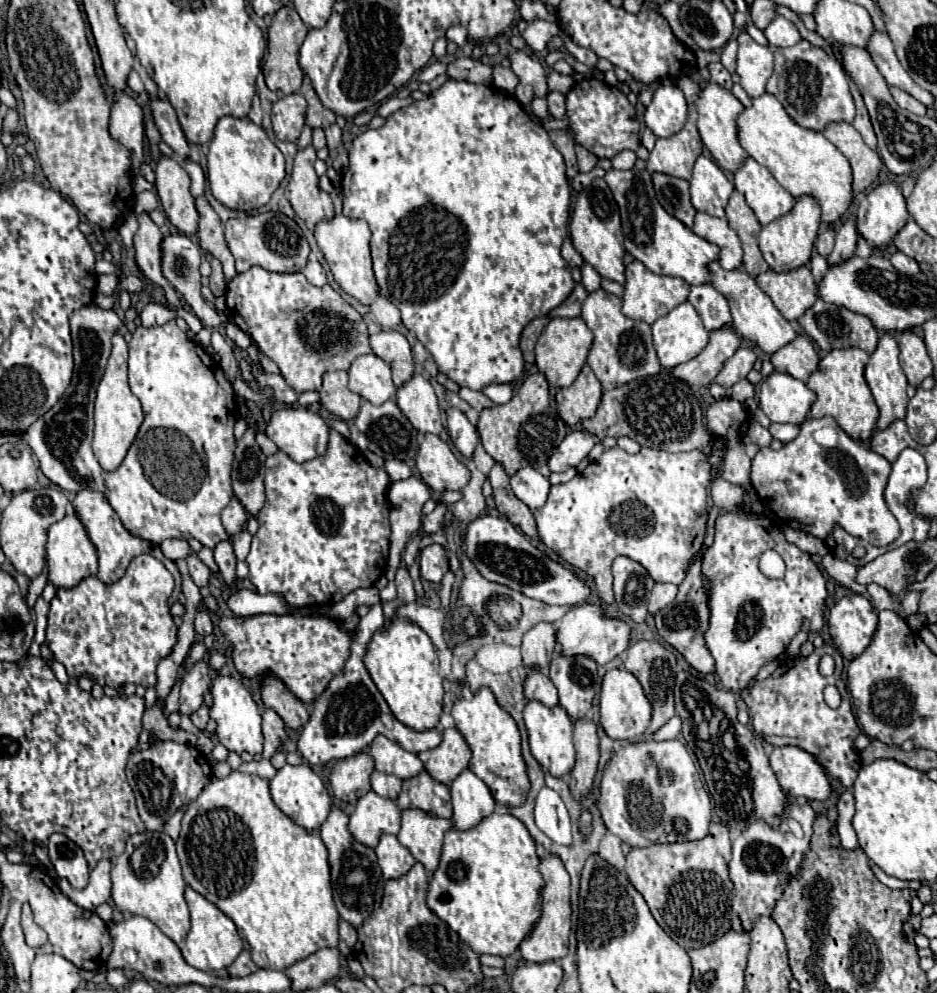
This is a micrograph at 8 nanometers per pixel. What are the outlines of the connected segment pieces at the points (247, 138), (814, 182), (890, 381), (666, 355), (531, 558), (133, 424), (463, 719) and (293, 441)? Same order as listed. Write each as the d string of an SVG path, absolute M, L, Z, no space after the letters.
M223 117L217 127L215 135L211 139L211 147L207 153L207 180L213 195L217 201L221 201L229 209L255 209L261 205L267 205L273 191L279 187L281 179L285 177L285 157L277 149L277 145L267 137L265 129L261 125L255 125L251 119L237 119L237 117Z
M763 93L763 95L751 99L751 107L745 107L737 117L737 137L739 137L741 147L759 165L767 167L771 171L771 175L791 195L817 195L817 199L821 203L821 211L823 211L823 221L833 223L847 211L847 207L851 203L851 197L853 197L851 195L851 179L853 177L851 177L849 161L845 159L845 155L841 155L841 151L837 151L837 147L833 147L833 143L829 143L829 139L823 137L823 133L811 131L811 129L805 129L805 127L797 125L773 95Z
M883 333L879 337L879 345L875 349L875 353L869 357L869 363L865 367L865 379L867 385L877 401L879 407L879 419L877 419L877 427L885 429L893 419L903 419L905 417L905 403L909 403L907 397L907 377L899 365L899 347L897 341L893 337L893 333Z
M681 303L653 323L653 345L661 367L673 369L679 363L693 359L705 349L707 343L709 333L689 303Z
M491 515L477 517L467 531L467 555L469 559L473 559L481 575L485 575L485 579L507 585L547 605L573 607L583 603L591 593L589 585L583 579L579 579L573 571L569 571L561 563L547 557L505 517L491 517Z
M113 335L113 351L107 361L105 373L97 387L95 397L95 437L93 437L93 453L103 471L115 471L125 457L125 451L131 447L139 427L141 427L143 411L139 399L131 393L127 385L127 343L123 335Z
M481 687L469 699L459 697L453 703L451 715L473 751L469 769L491 789L497 803L505 807L519 807L525 799L525 793L529 791L529 777L521 755L521 735L513 717L497 703L489 687Z
M287 407L273 413L265 433L293 461L303 463L317 455L325 455L329 429L331 427L319 413L313 413L305 407Z

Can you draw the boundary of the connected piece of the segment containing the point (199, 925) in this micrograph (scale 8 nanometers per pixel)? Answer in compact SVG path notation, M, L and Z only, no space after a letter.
M191 887L185 889L185 901L191 911L191 929L185 941L181 943L181 953L185 961L195 969L211 971L211 973L229 967L237 959L237 955L243 951L243 939L239 937L235 923Z

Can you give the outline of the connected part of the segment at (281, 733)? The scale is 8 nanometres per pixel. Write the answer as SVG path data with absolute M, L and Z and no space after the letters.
M265 709L265 713L263 713L263 735L265 735L263 757L269 759L275 753L275 749L279 745L283 745L285 739L287 739L285 723L273 709Z

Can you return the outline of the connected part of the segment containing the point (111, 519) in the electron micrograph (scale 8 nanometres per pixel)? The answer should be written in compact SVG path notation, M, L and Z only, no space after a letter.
M91 489L79 491L77 497L75 497L75 501L73 501L73 509L75 509L75 513L79 515L81 523L85 525L89 537L93 539L93 543L95 543L95 547L97 547L97 551L99 551L99 573L97 573L97 577L99 577L103 583L115 583L115 581L119 581L119 579L123 577L123 573L125 573L125 569L127 569L127 565L131 563L133 557L137 557L137 555L141 555L141 553L151 553L151 555L157 555L157 559L159 559L161 563L165 563L165 567L173 573L173 577L175 577L175 589L173 589L173 595L169 597L169 605L173 605L173 603L177 601L177 595L179 595L179 591L181 591L181 573L179 573L177 565L175 565L171 559L167 559L167 557L161 553L161 549L159 549L157 545L153 545L153 543L149 543L149 541L143 541L143 539L131 535L131 533L123 527L123 523L121 523L121 519L117 517L117 513L111 509L111 505L109 505L109 501L105 499L103 493L91 491Z

